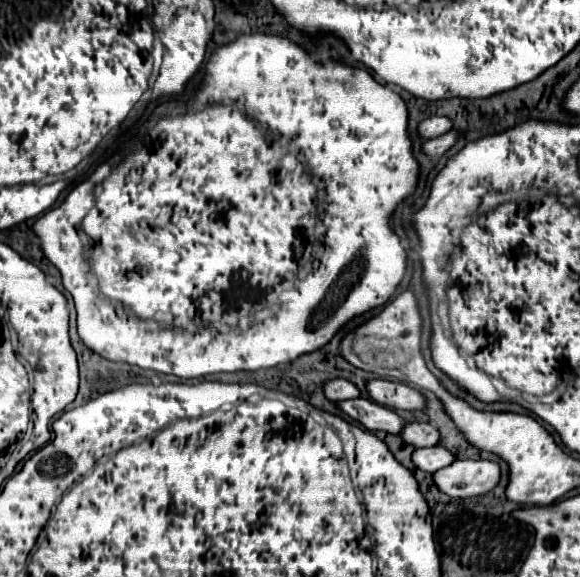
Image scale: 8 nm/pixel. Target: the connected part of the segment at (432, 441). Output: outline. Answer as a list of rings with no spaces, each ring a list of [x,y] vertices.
[[[405,423],[405,429],[401,429],[399,437],[403,437],[403,441],[409,441],[409,445],[415,447],[439,445],[439,433],[431,423]]]

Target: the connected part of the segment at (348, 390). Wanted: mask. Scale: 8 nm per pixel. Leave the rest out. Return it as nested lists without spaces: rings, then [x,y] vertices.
[[[329,379],[323,383],[323,395],[329,401],[345,401],[359,395],[359,389],[345,379]]]

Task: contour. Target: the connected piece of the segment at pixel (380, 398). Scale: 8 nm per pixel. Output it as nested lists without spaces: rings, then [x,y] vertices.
[[[369,379],[365,383],[365,389],[375,403],[385,405],[389,409],[413,411],[413,409],[421,409],[425,405],[421,393],[405,383],[395,383],[395,381],[385,381],[385,379]]]

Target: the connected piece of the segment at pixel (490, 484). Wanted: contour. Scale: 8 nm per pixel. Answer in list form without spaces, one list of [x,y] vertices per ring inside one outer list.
[[[453,461],[433,475],[433,483],[449,497],[473,497],[491,491],[499,481],[499,465],[493,461]]]

